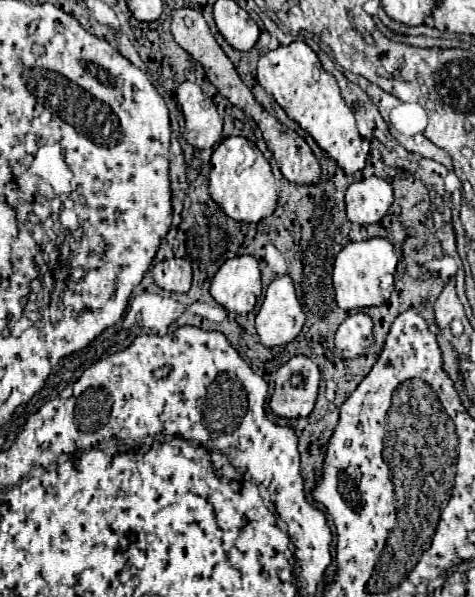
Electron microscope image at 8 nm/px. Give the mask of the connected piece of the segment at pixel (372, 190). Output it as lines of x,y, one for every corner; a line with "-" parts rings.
362,178
346,190
346,214
350,222
374,224
382,220
392,204
392,186
378,178

